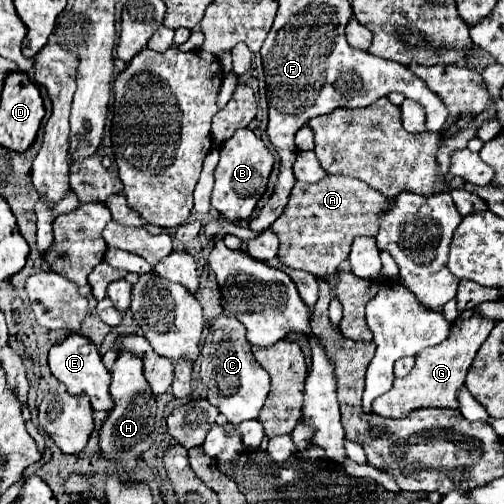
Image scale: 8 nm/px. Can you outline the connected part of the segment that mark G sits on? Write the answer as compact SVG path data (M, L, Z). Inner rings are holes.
M470 315L470 317L458 317L452 323L450 335L446 341L434 345L434 347L426 347L416 355L416 365L414 369L402 377L394 381L394 387L380 395L374 403L372 403L372 411L380 417L390 417L390 419L398 419L404 417L406 413L412 413L414 409L422 409L422 407L450 407L450 409L458 409L458 401L456 401L456 393L464 383L466 371L472 363L472 359L476 357L476 351L480 349L480 345L486 341L486 337L490 335L492 327L496 323L482 317L482 315Z

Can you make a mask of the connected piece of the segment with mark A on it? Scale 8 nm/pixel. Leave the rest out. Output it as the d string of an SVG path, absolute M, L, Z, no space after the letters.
M330 175L320 183L298 181L288 197L288 205L272 225L274 233L280 237L280 263L290 269L308 271L314 277L334 275L338 265L348 257L354 237L376 235L376 215L388 209L390 203L392 201L376 189L346 175Z

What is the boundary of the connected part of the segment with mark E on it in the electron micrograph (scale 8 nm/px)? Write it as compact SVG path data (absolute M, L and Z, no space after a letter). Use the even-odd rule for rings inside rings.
M70 333L64 341L52 345L52 349L48 353L48 363L50 363L52 375L58 381L62 381L72 395L86 393L90 397L92 409L96 409L96 411L108 411L110 409L110 405L112 405L112 397L108 393L110 373L102 365L100 353L98 353L98 349L96 349L96 345L92 341L88 341L86 337L82 337L78 333Z

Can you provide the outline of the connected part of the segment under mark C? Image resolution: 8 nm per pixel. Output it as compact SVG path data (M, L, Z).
M220 315L210 327L200 355L202 355L200 377L206 387L208 401L230 423L242 423L246 419L256 419L270 391L270 377L254 359L250 351L250 343L246 339L244 325L236 317Z

